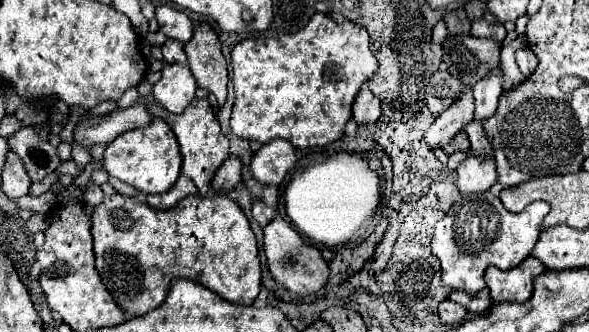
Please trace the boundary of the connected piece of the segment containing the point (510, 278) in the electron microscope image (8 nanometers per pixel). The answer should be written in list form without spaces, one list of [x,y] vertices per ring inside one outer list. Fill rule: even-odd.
[[[529,256],[511,270],[489,266],[485,270],[485,284],[493,302],[527,302],[533,292],[533,278],[545,272],[543,264]]]

